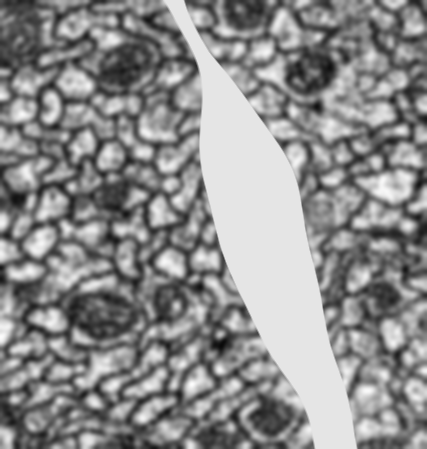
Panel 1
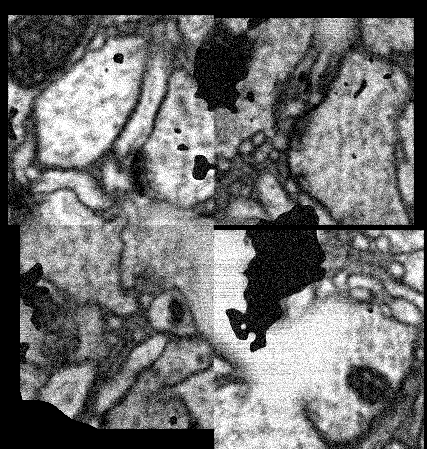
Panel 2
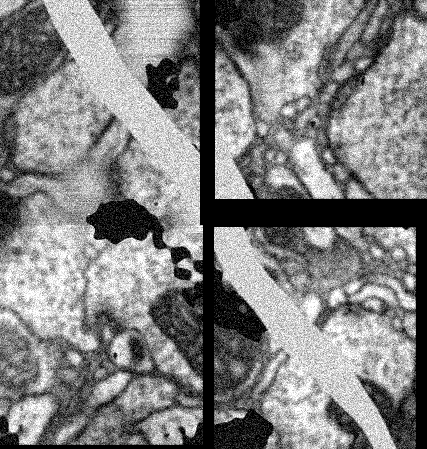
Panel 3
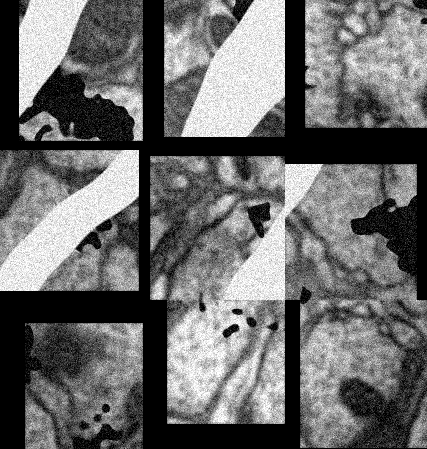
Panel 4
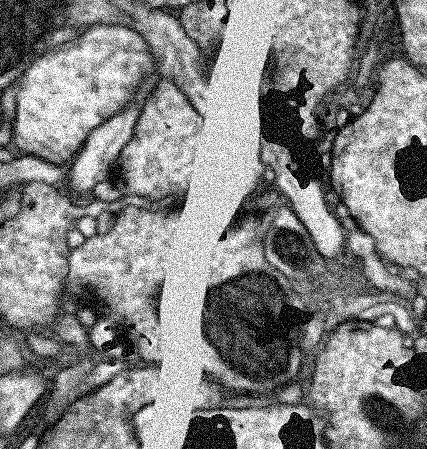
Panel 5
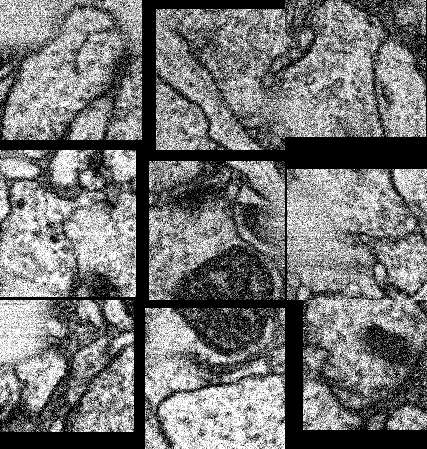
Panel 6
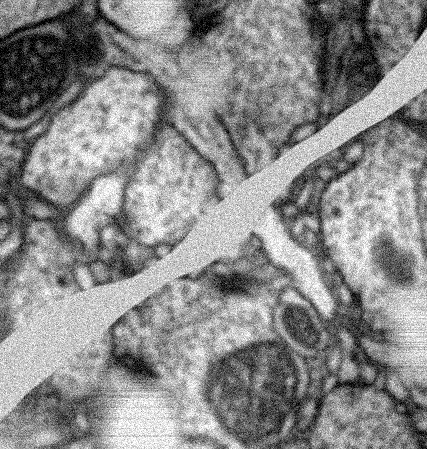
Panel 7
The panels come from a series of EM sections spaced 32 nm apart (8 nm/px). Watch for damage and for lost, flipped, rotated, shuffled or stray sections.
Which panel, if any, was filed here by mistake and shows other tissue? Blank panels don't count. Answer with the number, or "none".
1

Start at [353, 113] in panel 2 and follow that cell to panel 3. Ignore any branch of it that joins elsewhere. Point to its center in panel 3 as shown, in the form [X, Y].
[382, 123]

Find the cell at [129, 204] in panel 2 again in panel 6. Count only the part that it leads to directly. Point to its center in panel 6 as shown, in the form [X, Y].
[101, 211]

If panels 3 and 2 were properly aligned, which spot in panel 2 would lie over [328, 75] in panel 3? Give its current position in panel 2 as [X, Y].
[281, 110]

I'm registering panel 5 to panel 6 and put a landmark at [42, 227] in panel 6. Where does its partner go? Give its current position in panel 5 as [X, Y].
[44, 230]

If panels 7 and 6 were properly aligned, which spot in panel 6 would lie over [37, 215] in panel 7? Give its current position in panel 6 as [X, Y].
[18, 175]

